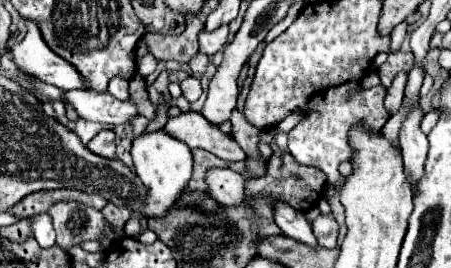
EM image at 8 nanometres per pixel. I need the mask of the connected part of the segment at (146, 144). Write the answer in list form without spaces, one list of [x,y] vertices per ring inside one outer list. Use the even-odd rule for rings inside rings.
[[[165,132],[143,134],[143,136],[133,140],[131,156],[133,156],[133,164],[135,164],[135,174],[147,186],[147,200],[143,202],[143,208],[139,210],[139,218],[163,218],[163,216],[167,216],[169,210],[183,196],[187,182],[191,180],[193,156],[191,156],[189,146],[171,138]]]

